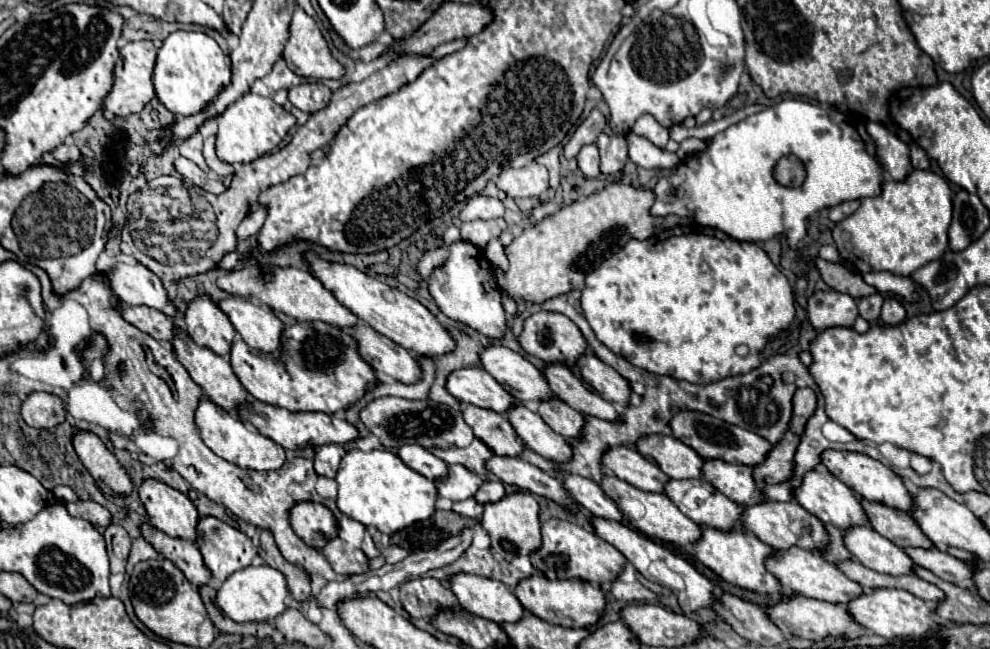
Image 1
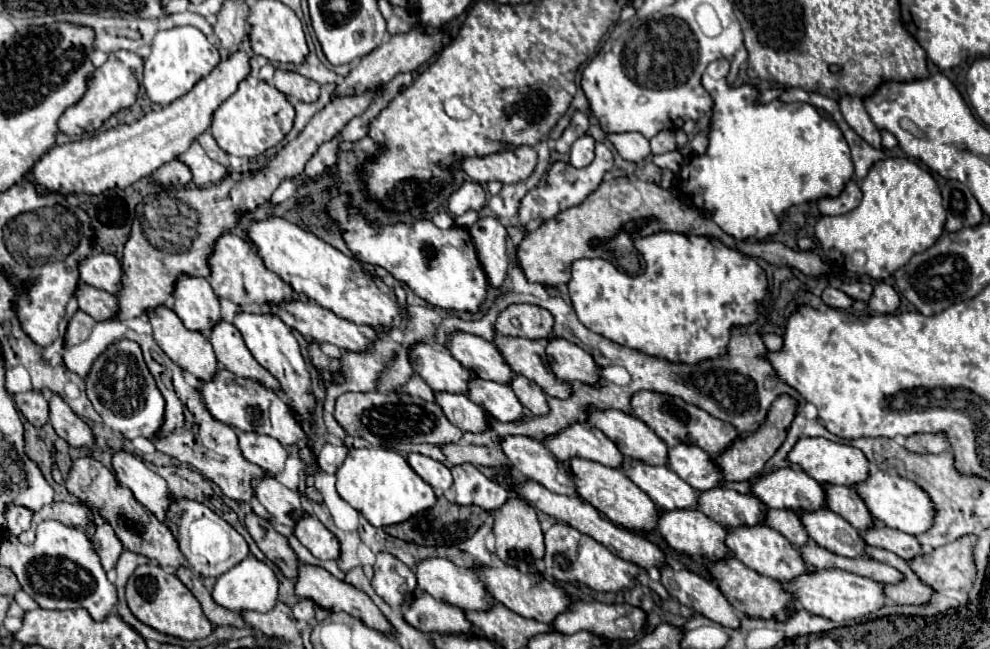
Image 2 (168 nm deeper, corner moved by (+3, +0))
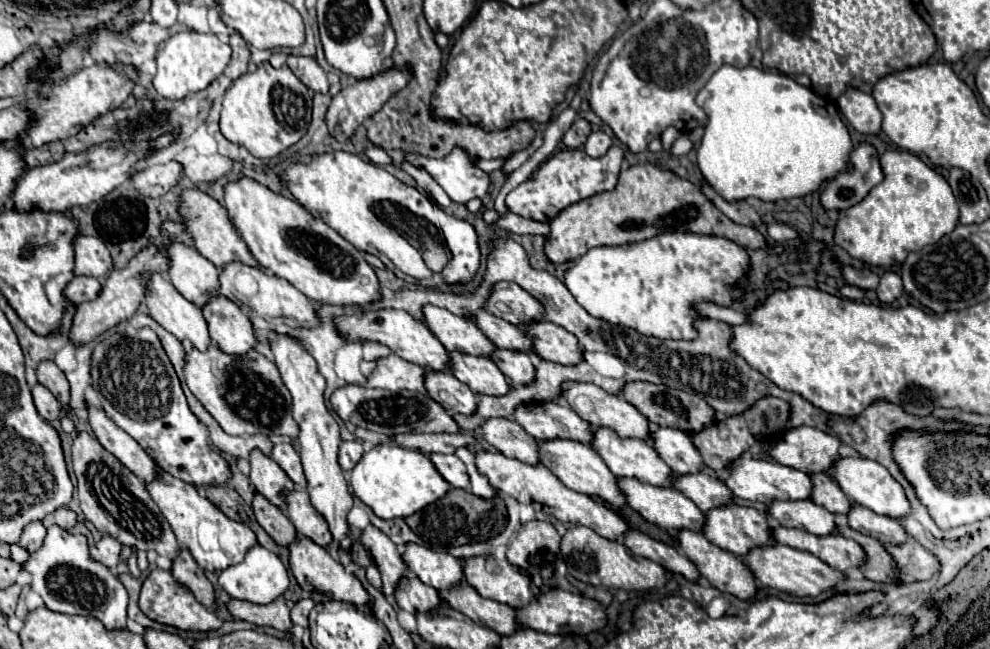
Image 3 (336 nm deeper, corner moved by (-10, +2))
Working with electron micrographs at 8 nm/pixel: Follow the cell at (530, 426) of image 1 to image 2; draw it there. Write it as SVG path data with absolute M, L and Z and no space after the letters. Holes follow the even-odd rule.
M473 377L467 381L467 397L485 409L489 415L501 421L519 419L523 413L523 405L513 395L513 391L497 381Z

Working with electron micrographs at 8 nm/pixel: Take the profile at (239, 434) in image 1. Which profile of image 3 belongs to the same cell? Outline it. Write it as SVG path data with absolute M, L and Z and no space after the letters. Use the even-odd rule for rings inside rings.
M274 443L272 459L286 471L286 475L296 483L298 489L306 489L306 479L304 479L300 455L292 447L292 443Z

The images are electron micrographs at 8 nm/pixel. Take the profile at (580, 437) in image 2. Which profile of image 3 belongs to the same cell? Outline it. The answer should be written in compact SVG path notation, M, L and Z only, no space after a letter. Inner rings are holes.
M532 403L528 407L518 407L514 421L540 441L570 439L578 443L592 443L594 439L592 425L578 417L574 409L558 403Z

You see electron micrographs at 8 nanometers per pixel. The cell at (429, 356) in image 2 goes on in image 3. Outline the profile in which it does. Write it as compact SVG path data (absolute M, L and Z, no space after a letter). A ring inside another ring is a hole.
M396 309L366 311L362 315L340 317L336 321L336 325L338 325L338 331L348 335L350 341L378 341L378 343L388 345L392 349L392 353L396 353L402 359L416 363L424 369L434 369L434 371L442 371L442 373L450 371L450 353L446 351L446 347L438 341L438 337L434 337L434 333L430 333L430 329L426 329L424 323L412 319L404 311L396 311Z

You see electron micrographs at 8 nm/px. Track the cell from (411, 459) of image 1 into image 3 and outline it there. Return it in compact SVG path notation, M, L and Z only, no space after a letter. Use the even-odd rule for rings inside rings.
M432 453L430 461L434 463L436 471L452 485L466 489L468 487L468 473L464 463L456 455L442 455L442 453Z

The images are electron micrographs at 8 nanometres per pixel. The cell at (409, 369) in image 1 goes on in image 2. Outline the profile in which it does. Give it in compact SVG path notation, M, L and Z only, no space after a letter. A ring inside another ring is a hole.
M291 299L291 301L283 301L277 305L277 311L273 311L279 315L279 319L291 327L297 329L303 337L313 337L317 341L329 341L333 345L337 345L339 349L349 349L349 351L363 351L367 349L367 345L371 343L371 339L363 337L359 333L359 327L347 319L341 319L337 315L333 315L333 311L325 311L323 307L319 307L313 301L307 299Z

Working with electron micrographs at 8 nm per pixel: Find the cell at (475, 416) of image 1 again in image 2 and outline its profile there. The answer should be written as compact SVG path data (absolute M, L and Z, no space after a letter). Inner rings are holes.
M437 391L435 403L443 409L445 417L461 431L471 431L471 433L485 431L485 415L487 413L481 407L477 407L467 395Z

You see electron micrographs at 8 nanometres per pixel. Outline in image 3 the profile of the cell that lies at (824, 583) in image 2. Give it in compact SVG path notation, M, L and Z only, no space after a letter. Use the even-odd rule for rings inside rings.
M774 545L774 547L760 547L748 553L746 565L752 569L756 579L764 587L778 589L792 597L818 597L820 593L826 593L834 589L840 581L846 579L846 575L838 569L830 569L822 559L814 557L812 553L792 549L788 545Z

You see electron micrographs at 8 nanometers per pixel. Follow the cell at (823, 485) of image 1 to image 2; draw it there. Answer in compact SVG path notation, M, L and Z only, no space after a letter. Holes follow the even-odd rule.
M777 467L765 475L755 477L751 481L751 495L761 503L765 503L767 507L787 509L793 513L825 509L825 493L821 491L821 483L809 479L809 475L805 475L805 471L801 471L799 467Z

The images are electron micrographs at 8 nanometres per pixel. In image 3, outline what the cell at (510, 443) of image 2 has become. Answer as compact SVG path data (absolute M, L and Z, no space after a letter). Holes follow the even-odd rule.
M490 419L482 425L484 439L494 445L506 457L520 459L528 465L540 465L538 461L538 439L530 437L512 419Z

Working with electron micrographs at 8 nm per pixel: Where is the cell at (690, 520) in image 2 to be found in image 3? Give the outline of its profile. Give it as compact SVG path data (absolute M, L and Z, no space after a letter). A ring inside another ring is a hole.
M620 479L620 489L624 491L624 495L628 497L628 505L638 511L646 521L656 523L658 527L666 529L666 531L682 531L682 529L690 529L690 531L704 531L706 525L706 515L698 509L698 505L694 505L694 501L690 501L684 493L680 493L678 489L670 489L670 487L654 487L654 485L646 485L640 483L638 479Z

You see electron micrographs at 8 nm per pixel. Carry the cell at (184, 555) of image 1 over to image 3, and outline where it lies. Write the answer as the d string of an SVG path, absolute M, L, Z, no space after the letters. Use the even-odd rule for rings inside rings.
M78 433L72 443L72 465L80 487L80 507L88 521L92 521L102 533L112 535L122 545L136 549L154 549L168 559L178 557L180 545L170 529L170 523L162 517L158 505L146 493L146 485L128 471L110 451L106 451L98 439L88 433Z

